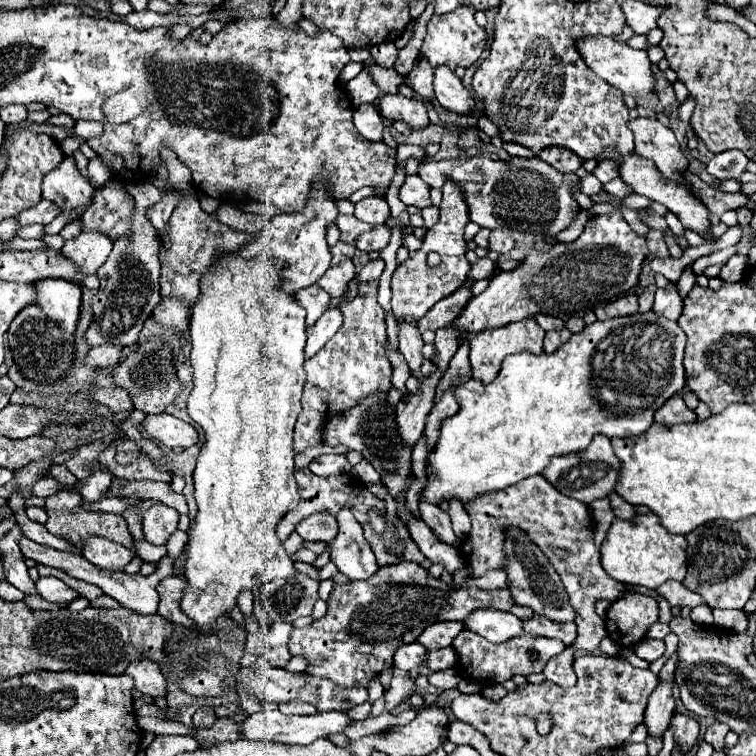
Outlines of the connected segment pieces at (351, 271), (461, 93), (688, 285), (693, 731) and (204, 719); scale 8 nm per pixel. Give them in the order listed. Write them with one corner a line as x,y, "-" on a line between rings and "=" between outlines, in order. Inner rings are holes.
345,259
339,265
329,267
329,271
325,271
325,275
321,277
321,281
317,281
317,285
325,289
329,297
341,297
347,289
347,283
353,277
355,277
355,265
351,259
=
445,65
435,67
433,85
435,85
435,97
443,107
457,111
457,113
475,111
473,95
463,87
461,79
449,67
=
687,267
687,269
683,271
683,275
681,275
681,279
677,281
677,287
679,287
679,293
681,293
683,299
687,299
689,291
693,289
693,285
695,285
695,275
693,275
691,267
=
675,713
673,737
675,737
675,747
691,751
691,747
697,743
697,737
699,737
699,723
689,715
=
203,707
193,715
193,723
197,727
211,727
215,721
215,711
211,707

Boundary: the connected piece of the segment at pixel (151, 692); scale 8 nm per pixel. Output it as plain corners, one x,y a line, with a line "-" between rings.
141,659
131,663
125,671
135,679
135,689
149,697
167,697
167,681
163,673
157,669
157,663
149,659

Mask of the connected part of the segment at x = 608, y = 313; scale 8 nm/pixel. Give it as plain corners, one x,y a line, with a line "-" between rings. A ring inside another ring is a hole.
635,293
623,295
613,303
595,307
595,315
597,315
599,321
613,319
613,317
623,317
623,315
633,315
633,313
637,313
637,295

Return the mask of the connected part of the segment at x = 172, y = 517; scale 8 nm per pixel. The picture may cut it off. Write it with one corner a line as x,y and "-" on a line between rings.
157,503
157,505
141,511
141,523
143,523
145,539
149,543
165,545
167,539
173,535
173,531
177,531
179,513
163,503

